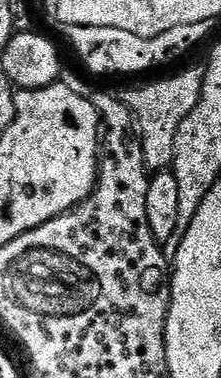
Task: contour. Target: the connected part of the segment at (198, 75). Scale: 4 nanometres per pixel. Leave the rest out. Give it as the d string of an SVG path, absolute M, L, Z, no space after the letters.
M199 66L190 71L181 71L170 79L157 79L146 87L137 87L134 91L120 92L119 98L131 109L137 119L137 128L141 131L143 157L150 172L168 171L173 166L175 155L175 133L179 125L187 121L187 113L199 105L199 97L205 80L204 70Z

